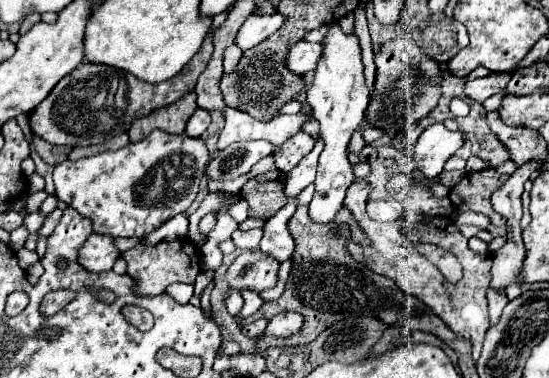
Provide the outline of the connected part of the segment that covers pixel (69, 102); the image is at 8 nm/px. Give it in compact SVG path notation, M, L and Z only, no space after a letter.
M208 33L200 51L186 63L186 69L158 85L136 81L136 77L130 77L130 73L114 67L82 63L50 91L50 95L42 101L42 105L38 105L38 109L34 109L34 113L30 113L32 133L52 145L98 145L118 133L128 131L134 119L150 115L154 109L172 105L182 95L194 91L200 73L206 69L212 57L212 51L212 33Z

